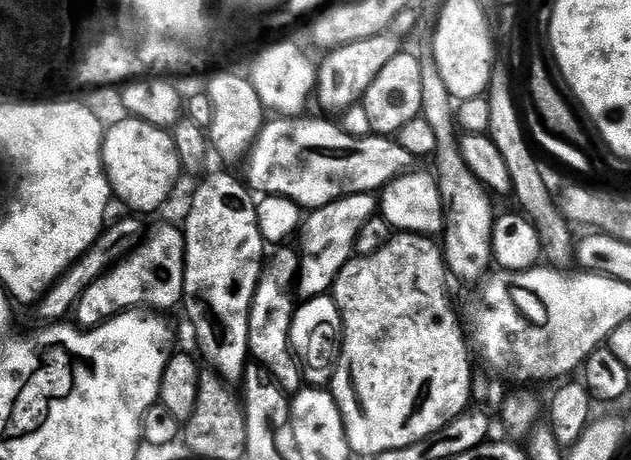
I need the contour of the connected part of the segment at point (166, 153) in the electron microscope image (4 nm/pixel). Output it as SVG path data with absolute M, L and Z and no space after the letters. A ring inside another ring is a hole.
M124 118L106 130L103 141L101 152L109 184L113 187L114 196L133 210L130 212L160 212L183 175L176 143L164 127L156 127L142 119Z

